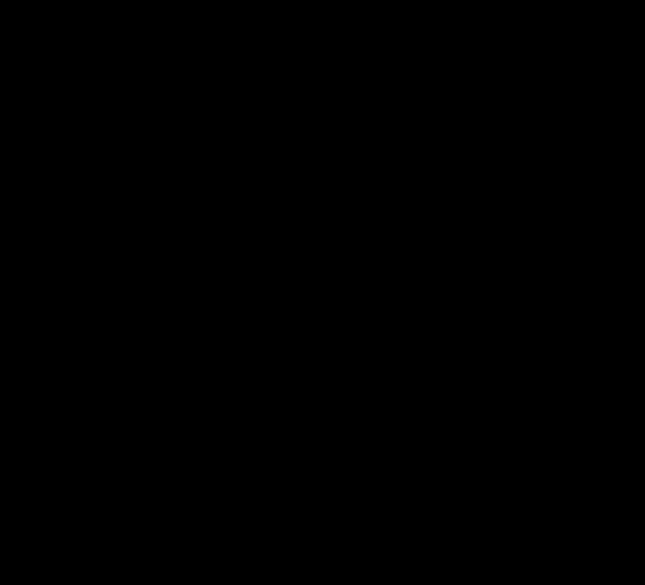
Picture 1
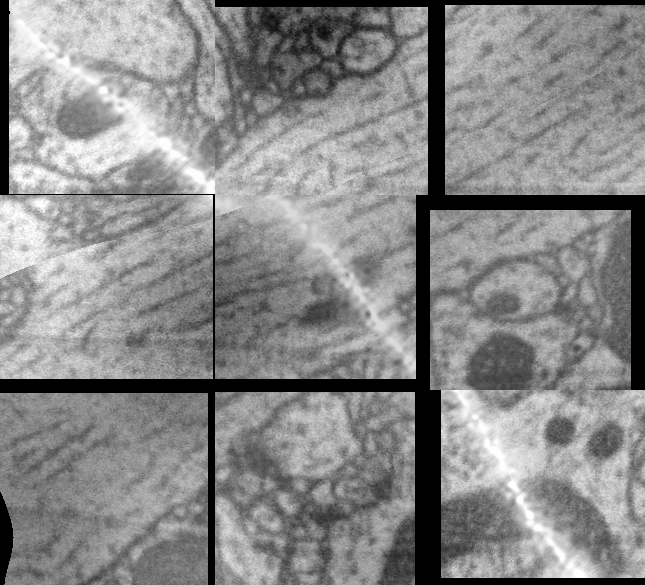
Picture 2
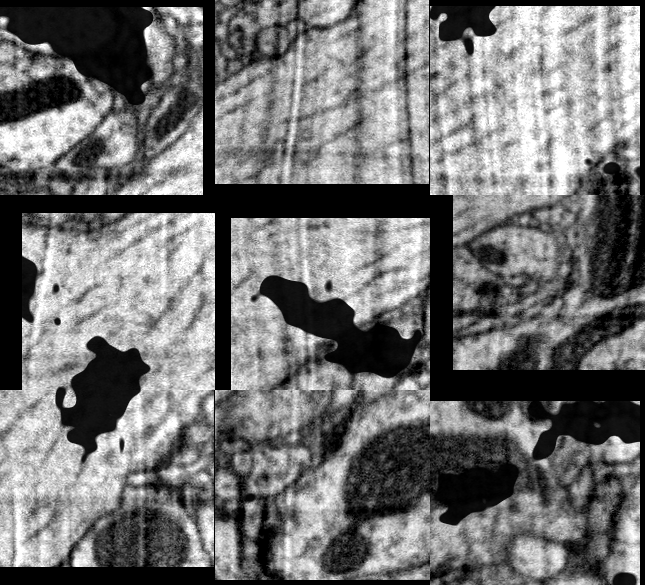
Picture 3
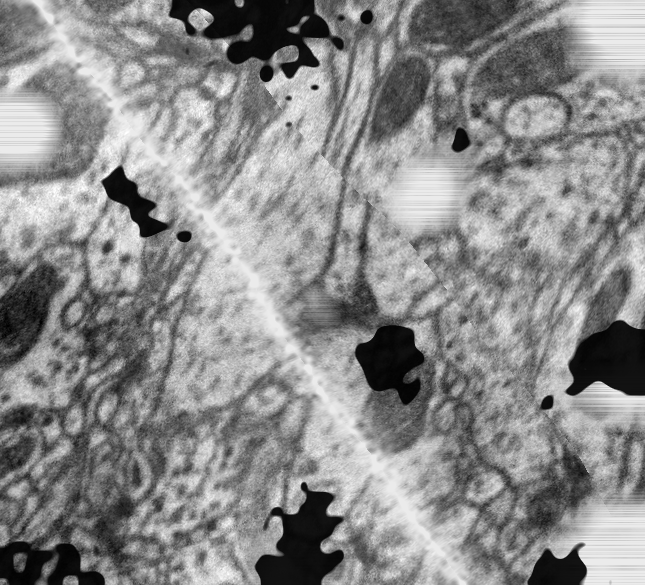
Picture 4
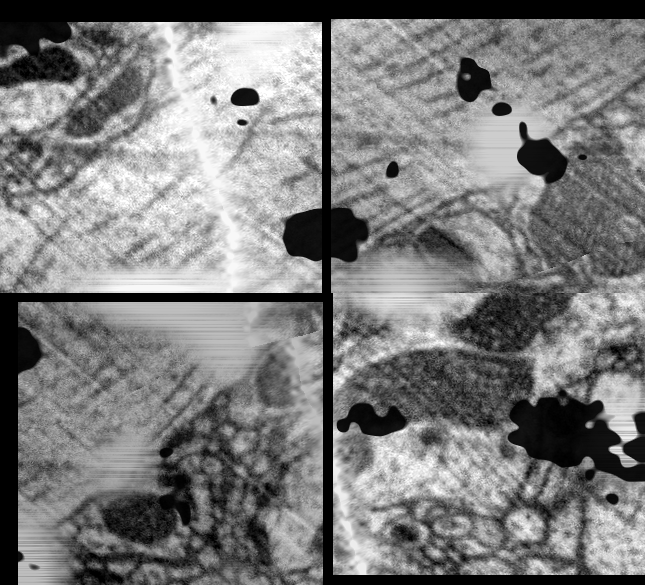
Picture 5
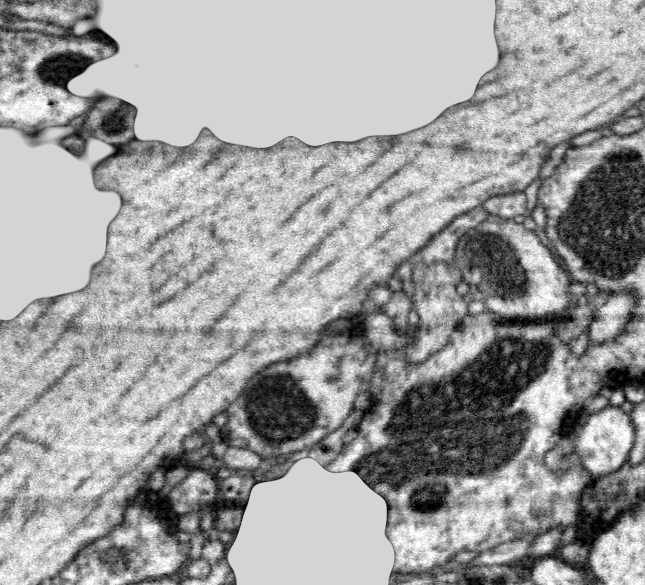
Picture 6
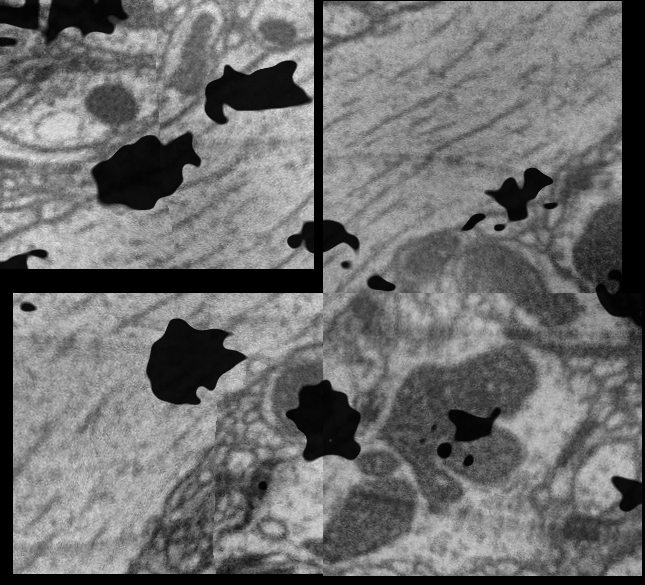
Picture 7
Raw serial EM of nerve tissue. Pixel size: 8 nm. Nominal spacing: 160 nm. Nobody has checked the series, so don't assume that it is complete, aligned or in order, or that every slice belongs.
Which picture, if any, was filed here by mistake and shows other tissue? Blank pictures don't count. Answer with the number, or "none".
4

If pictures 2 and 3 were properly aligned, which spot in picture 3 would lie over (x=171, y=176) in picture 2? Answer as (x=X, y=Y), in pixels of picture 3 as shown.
(x=101, y=166)

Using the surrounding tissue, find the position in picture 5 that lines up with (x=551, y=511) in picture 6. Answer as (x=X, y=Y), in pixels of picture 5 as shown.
(x=543, y=469)

